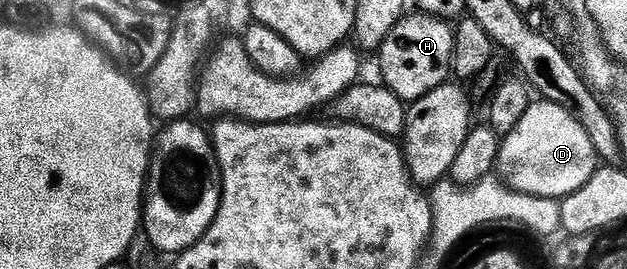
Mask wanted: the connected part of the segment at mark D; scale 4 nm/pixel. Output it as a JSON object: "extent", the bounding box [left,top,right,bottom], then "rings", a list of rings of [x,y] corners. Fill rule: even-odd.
{"extent":[499,100,599,200],"rings":[[[544,100],[534,101],[527,108],[523,120],[510,134],[504,135],[499,155],[499,170],[509,177],[508,185],[518,194],[527,194],[542,200],[564,200],[568,194],[573,194],[598,169],[599,159],[583,124],[574,116],[572,110],[566,110],[555,102]]]}

